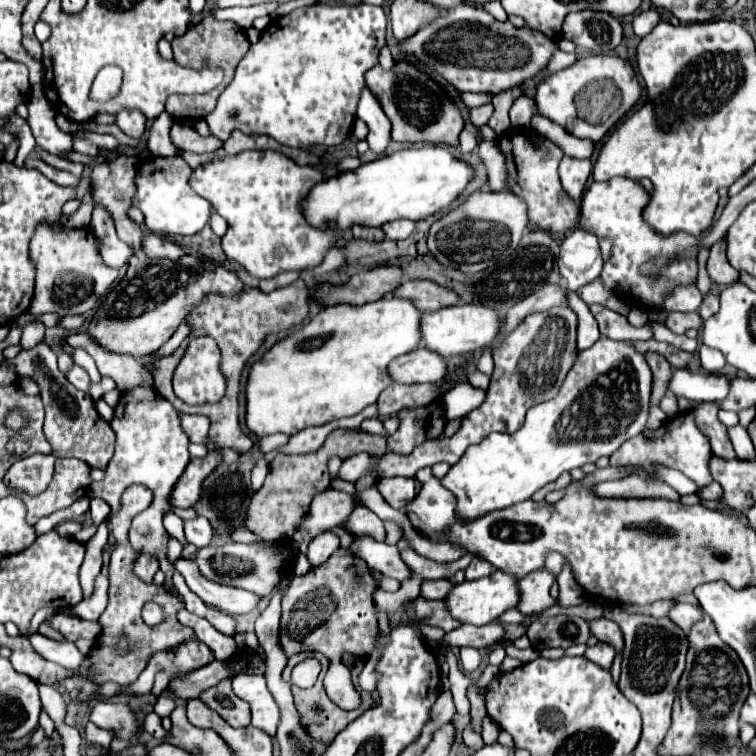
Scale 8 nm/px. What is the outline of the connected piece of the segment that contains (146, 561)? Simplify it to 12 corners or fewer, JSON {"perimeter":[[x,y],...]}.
{"perimeter":[[136,557],[132,573],[152,583],[158,571],[156,557]]}

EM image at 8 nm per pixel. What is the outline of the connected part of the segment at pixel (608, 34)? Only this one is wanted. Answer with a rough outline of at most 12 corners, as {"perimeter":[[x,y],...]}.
{"perimeter":[[574,11],[562,37],[592,53],[622,43],[622,25],[604,11]]}

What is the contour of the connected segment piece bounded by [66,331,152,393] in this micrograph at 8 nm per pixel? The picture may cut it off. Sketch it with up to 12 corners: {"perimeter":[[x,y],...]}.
{"perimeter":[[84,331],[66,341],[96,361],[100,375],[112,377],[122,393],[152,385],[140,359],[104,353]]}

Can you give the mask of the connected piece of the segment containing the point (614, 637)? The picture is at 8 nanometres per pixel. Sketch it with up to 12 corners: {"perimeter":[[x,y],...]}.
{"perimeter":[[592,619],[590,633],[622,651],[620,627],[610,619]]}

